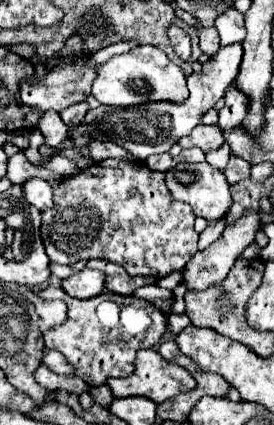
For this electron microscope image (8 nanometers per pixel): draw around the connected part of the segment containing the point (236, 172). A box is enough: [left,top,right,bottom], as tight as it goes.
[225,155,251,185]

